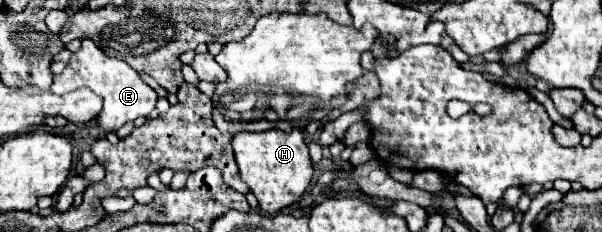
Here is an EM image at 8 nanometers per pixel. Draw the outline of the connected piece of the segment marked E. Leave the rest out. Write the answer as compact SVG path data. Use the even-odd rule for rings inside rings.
M81 39L81 47L79 51L75 51L71 55L71 61L67 63L65 71L61 75L57 75L53 79L51 91L53 93L65 93L65 91L75 91L79 87L89 87L91 91L95 91L97 95L103 97L103 111L97 117L99 127L107 129L107 131L117 131L121 125L125 125L127 121L135 121L137 117L147 117L157 103L157 93L141 79L141 75L127 65L121 59L109 57L105 55L91 39Z

